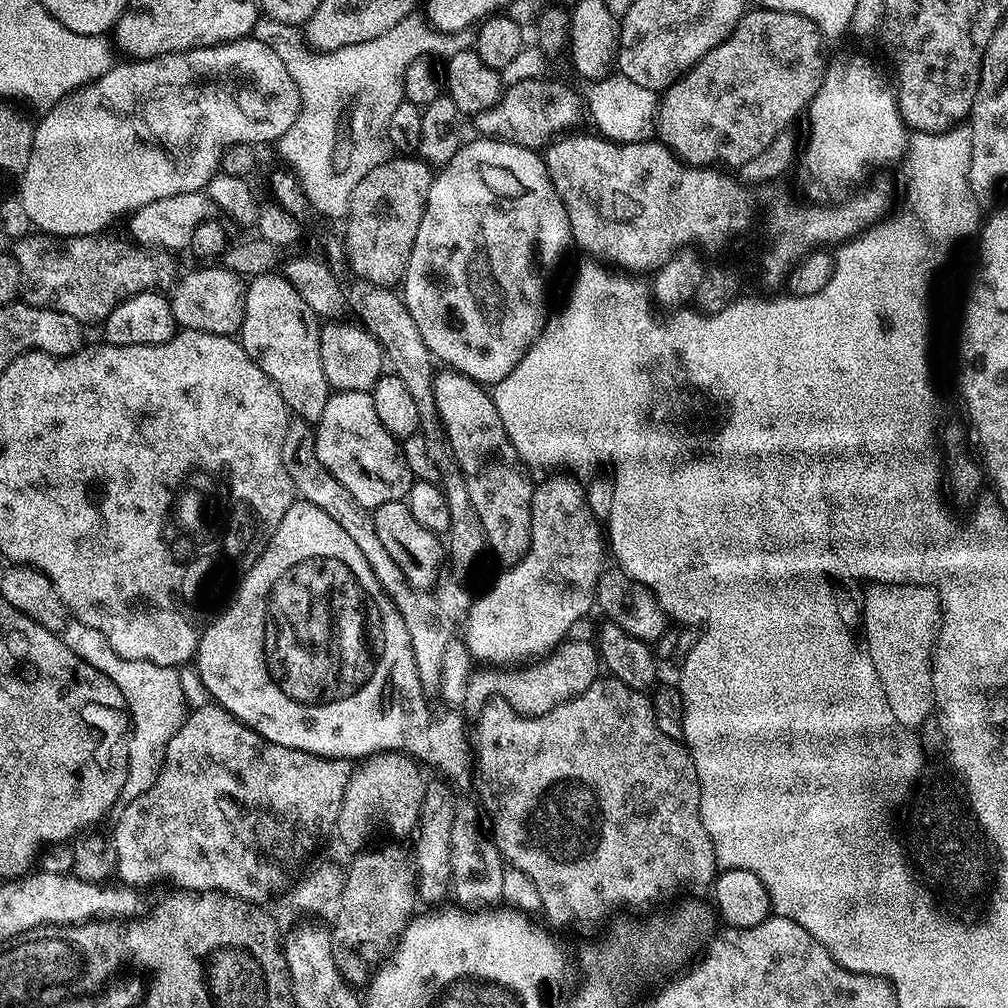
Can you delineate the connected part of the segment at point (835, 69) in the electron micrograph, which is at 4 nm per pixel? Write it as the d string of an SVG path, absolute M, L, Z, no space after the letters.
M836 56L833 60L831 57L824 70L822 86L806 109L807 116L808 161L811 169L825 178L861 178L868 168L872 168L872 163L880 165L884 170L890 164L899 165L907 153L910 129L900 116L897 89L868 56Z

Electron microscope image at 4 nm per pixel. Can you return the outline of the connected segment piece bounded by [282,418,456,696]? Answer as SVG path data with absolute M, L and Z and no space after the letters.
M296 418L289 423L286 438L283 439L282 464L286 468L286 474L290 475L297 495L325 511L353 539L354 546L362 551L363 557L370 564L381 588L402 614L403 624L410 636L411 652L414 654L415 666L418 667L418 678L420 678L424 693L428 696L437 695L442 687L444 653L456 634L454 632L455 617L444 614L435 595L423 589L416 589L405 578L402 570L399 570L398 564L386 552L382 542L378 541L378 534L374 529L369 509L362 507L354 496L318 462L315 431L307 421Z

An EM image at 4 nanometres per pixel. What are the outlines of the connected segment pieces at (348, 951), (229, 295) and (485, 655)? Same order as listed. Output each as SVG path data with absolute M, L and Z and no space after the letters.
M392 844L370 848L357 851L348 872L346 868L343 873L340 909L330 924L334 962L352 986L367 985L373 979L374 973L385 963L384 955L389 951L388 956L399 944L418 905L418 877L409 853L407 856Z
M198 266L194 272L188 272L170 292L172 309L177 325L181 329L189 328L206 334L235 337L239 333L246 314L246 280L245 277L221 266Z
M554 474L550 480L544 480L535 485L532 494L532 525L530 526L530 546L528 547L528 553L520 559L520 561L511 566L503 569L504 573L493 582L492 588L488 588L480 597L476 596L471 601L466 615L463 617L464 622L464 635L462 635L462 641L465 647L468 648L468 652L473 661L485 660L488 664L512 664L515 660L528 660L533 658L543 658L561 643L569 635L568 632L588 611L593 611L596 603L596 584L600 581L600 573L605 571L606 564L603 564L604 560L604 548L606 552L606 540L600 537L601 527L598 525L597 520L591 516L591 511L585 504L585 489L575 484L572 479L564 474Z

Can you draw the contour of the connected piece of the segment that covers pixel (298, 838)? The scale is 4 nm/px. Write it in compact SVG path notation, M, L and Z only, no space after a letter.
M207 702L201 708L196 708L185 715L182 726L170 738L166 746L166 754L162 762L162 771L158 774L158 782L142 794L142 798L134 798L130 806L120 808L120 817L116 820L116 829L110 833L114 841L117 854L116 876L125 885L141 886L140 884L156 884L159 880L170 880L178 884L179 889L187 890L192 894L201 892L223 892L225 896L232 896L236 900L246 900L253 906L260 906L263 900L276 896L279 892L287 893L293 887L292 871L311 854L316 848L316 843L327 832L331 833L336 827L338 810L342 806L342 794L346 790L346 782L350 778L354 764L350 760L336 760L332 756L315 756L302 750L294 750L286 746L278 746L269 740L263 740L253 728L248 728L235 720L215 702Z

